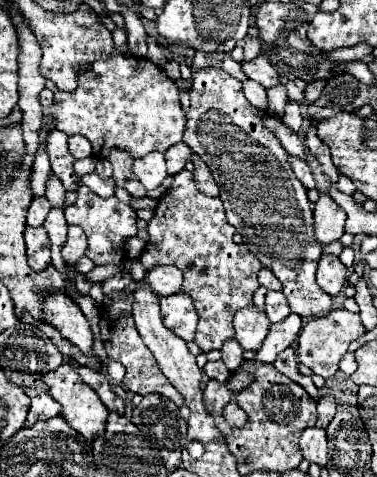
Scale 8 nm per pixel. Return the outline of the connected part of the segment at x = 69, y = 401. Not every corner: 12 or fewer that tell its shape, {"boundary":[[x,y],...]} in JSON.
{"boundary":[[68,364],[46,372],[48,394],[88,440],[104,436],[110,412]]}

